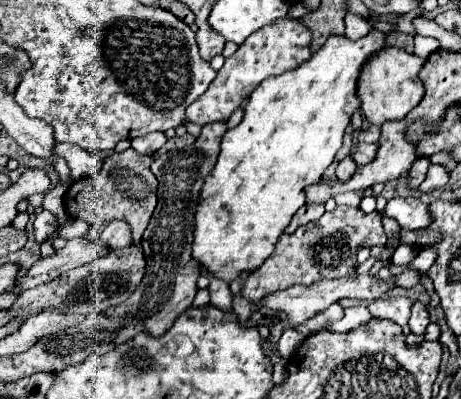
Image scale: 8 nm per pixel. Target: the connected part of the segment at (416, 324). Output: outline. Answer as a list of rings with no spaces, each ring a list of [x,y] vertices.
[[[414,302],[412,304],[412,316],[410,316],[410,330],[414,334],[424,334],[428,324],[430,324],[430,312],[428,312],[426,304]]]

